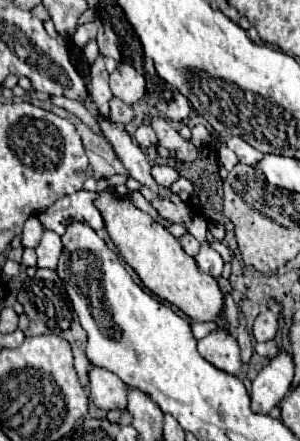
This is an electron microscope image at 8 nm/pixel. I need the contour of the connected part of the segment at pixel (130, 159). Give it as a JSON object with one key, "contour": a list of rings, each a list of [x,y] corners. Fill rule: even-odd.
{"contour":[[[100,119],[100,127],[102,127],[102,131],[106,133],[106,139],[112,143],[114,151],[118,153],[118,157],[122,159],[122,165],[126,167],[126,171],[128,171],[130,177],[134,177],[134,179],[140,181],[144,187],[148,187],[150,191],[158,193],[158,195],[164,197],[164,199],[170,199],[170,201],[176,204],[182,201],[176,193],[172,193],[170,187],[162,187],[162,185],[158,185],[158,183],[154,181],[154,177],[152,177],[152,173],[150,173],[152,165],[148,163],[144,151],[142,151],[138,145],[132,143],[130,135],[128,135],[124,129],[120,131],[112,121],[104,121],[104,119]]]}

